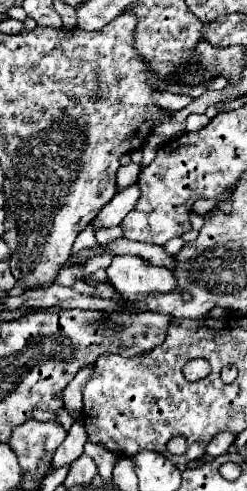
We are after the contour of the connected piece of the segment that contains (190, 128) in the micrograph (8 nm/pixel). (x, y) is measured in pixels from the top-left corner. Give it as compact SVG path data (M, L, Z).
M189 115L186 119L186 132L195 132L203 129L203 125L209 121L207 115Z

